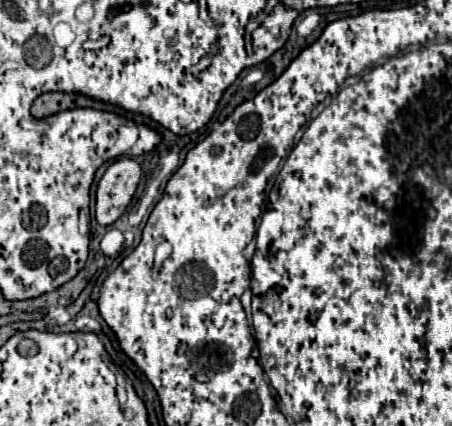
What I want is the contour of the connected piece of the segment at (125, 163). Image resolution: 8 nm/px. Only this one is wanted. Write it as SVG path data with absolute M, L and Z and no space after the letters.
M130 157L118 158L106 169L96 191L96 221L100 225L108 227L124 213L141 177L140 164Z

